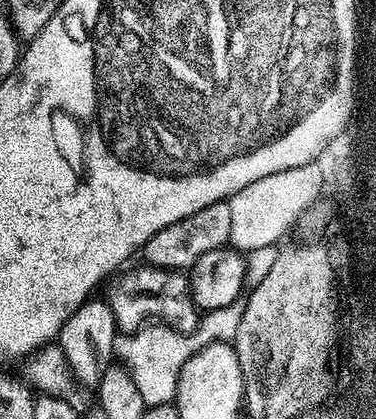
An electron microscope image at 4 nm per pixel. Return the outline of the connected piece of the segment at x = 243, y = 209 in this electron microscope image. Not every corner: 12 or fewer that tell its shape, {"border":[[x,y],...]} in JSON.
{"border":[[314,162],[238,189],[229,244],[241,253],[279,244],[315,206]]}

